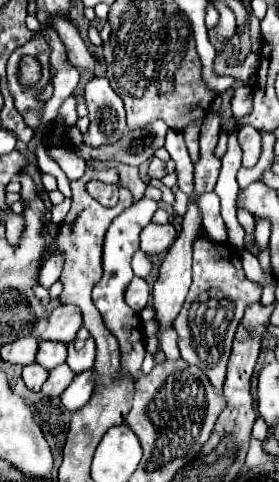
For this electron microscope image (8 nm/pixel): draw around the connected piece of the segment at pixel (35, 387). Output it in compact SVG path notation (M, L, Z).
M30 364L30 366L24 366L22 370L22 380L32 392L40 392L46 378L48 378L48 370L44 370L40 364Z

